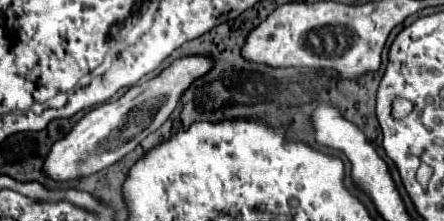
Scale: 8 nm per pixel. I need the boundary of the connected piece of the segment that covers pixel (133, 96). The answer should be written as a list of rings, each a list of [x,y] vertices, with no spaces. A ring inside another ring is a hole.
[[[190,56],[190,58],[174,60],[154,80],[140,82],[140,84],[132,86],[122,98],[118,98],[114,102],[106,102],[106,104],[98,106],[96,110],[88,112],[72,128],[72,132],[66,138],[58,140],[52,146],[52,150],[44,162],[44,172],[50,178],[54,178],[56,182],[62,182],[62,180],[74,180],[74,178],[94,174],[94,172],[122,160],[148,134],[156,132],[166,122],[166,118],[176,108],[180,94],[190,86],[190,82],[194,82],[200,74],[206,74],[210,68],[212,68],[212,58],[204,58],[204,56]]]

